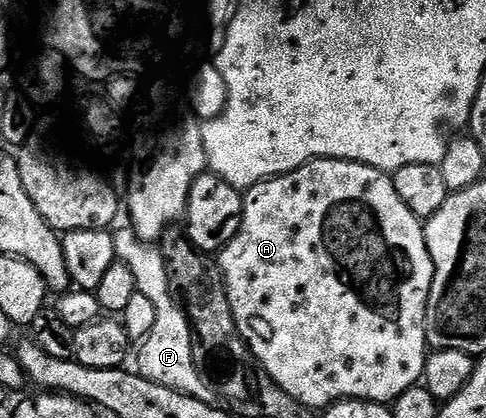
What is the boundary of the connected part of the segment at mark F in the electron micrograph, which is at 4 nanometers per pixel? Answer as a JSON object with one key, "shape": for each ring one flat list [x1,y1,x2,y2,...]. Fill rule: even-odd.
{"shape":[[130,228,116,229,114,235,116,259,125,264,129,272,133,272,137,293,148,298,153,308,157,308,157,321,153,323,153,332,149,332,149,336,143,339,138,347,140,350,137,373,145,380,153,380,165,388,179,390,183,394,199,398,202,402,211,402,213,391,193,364,191,326,169,292,162,249,154,242,141,240,141,236,137,236,135,230]]}

